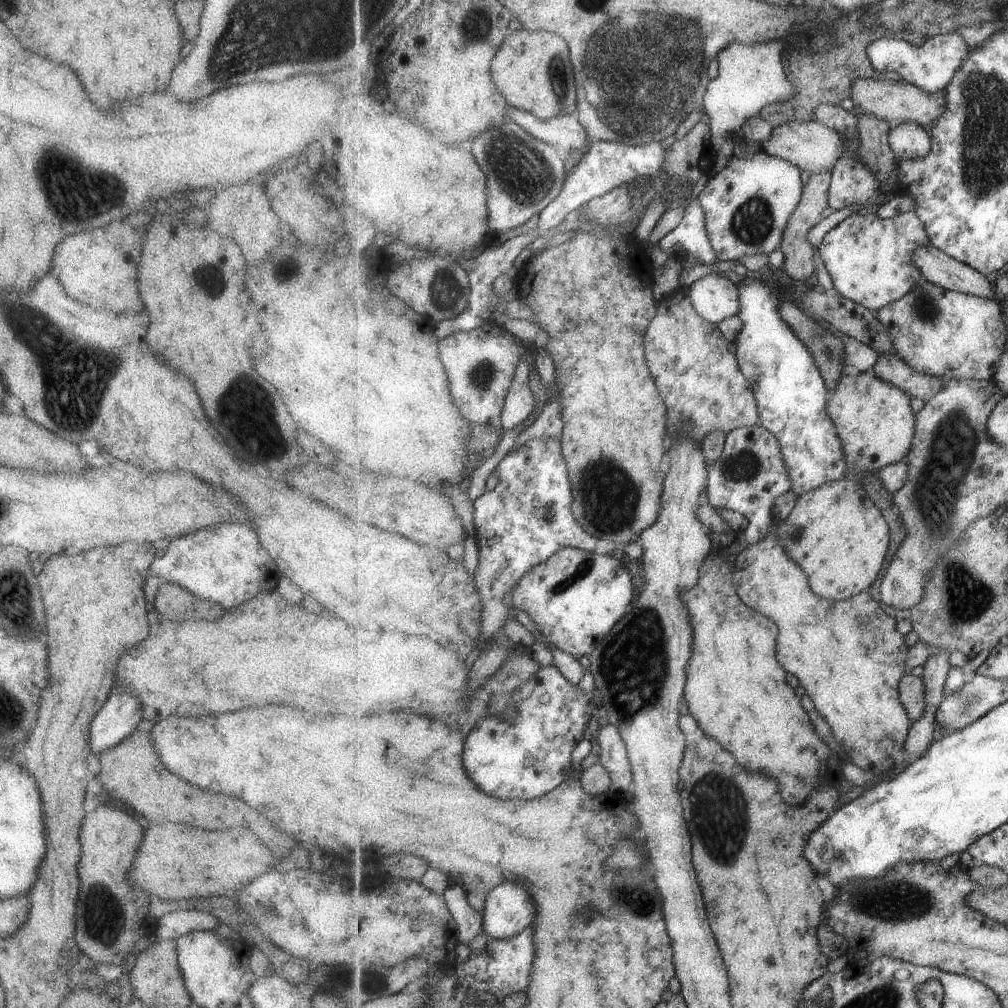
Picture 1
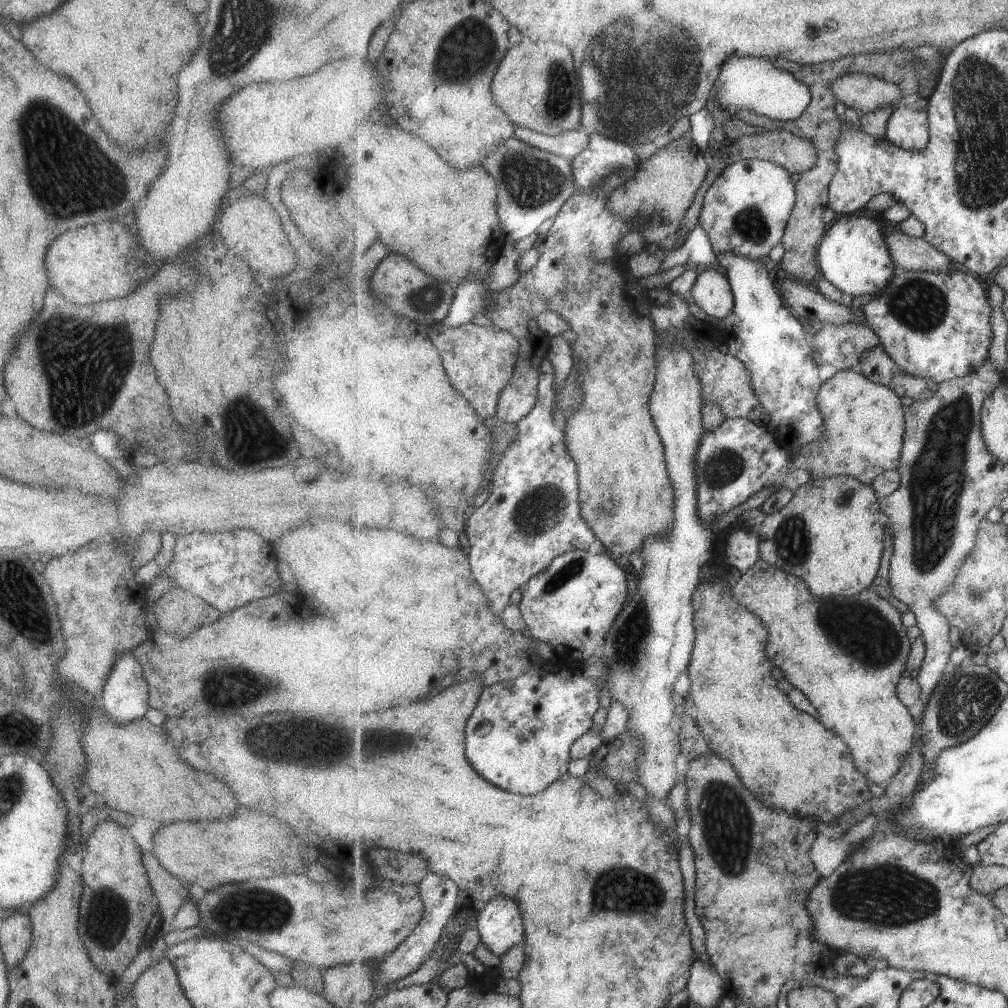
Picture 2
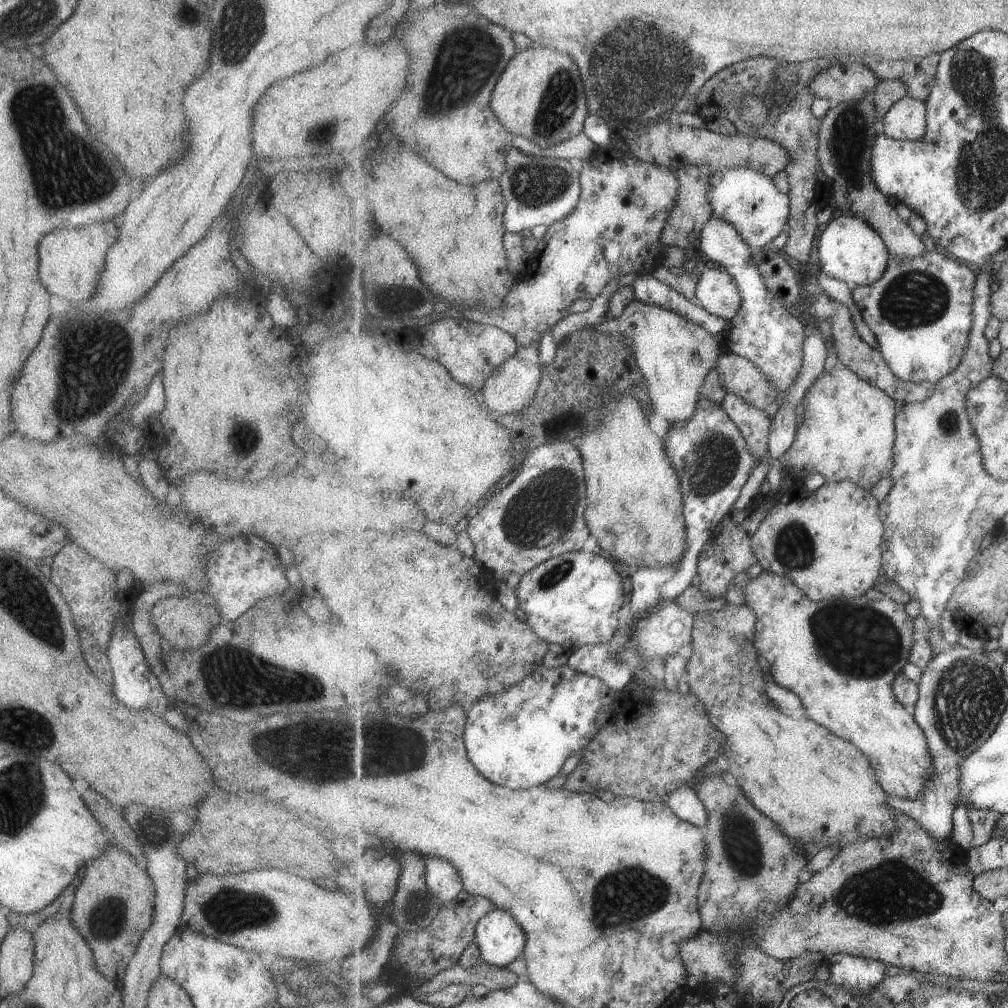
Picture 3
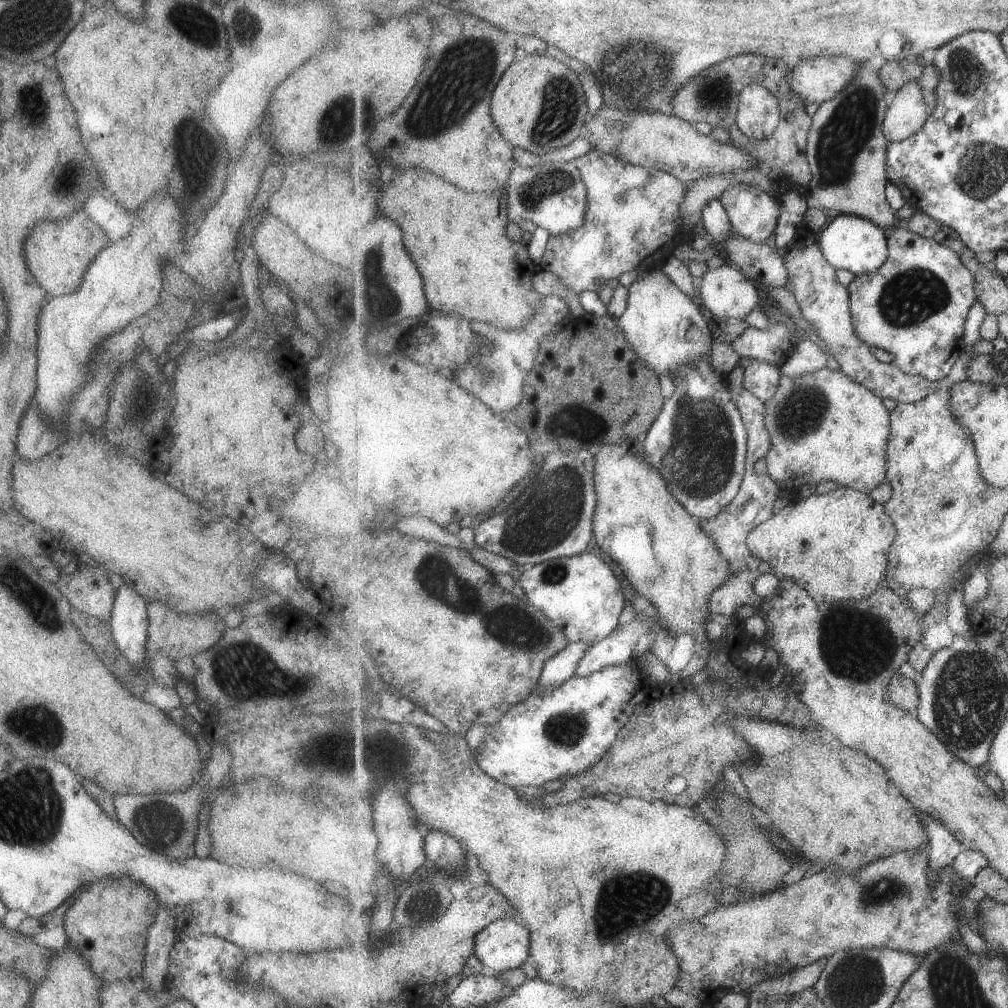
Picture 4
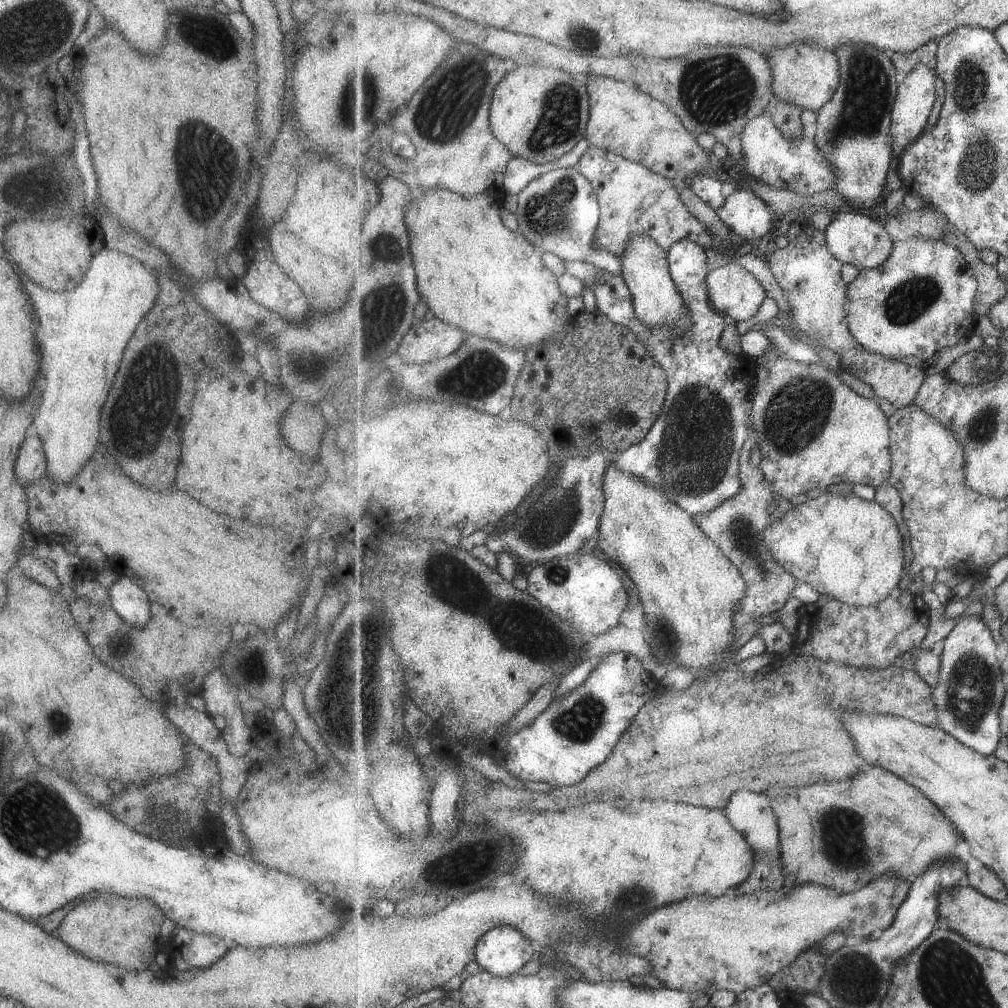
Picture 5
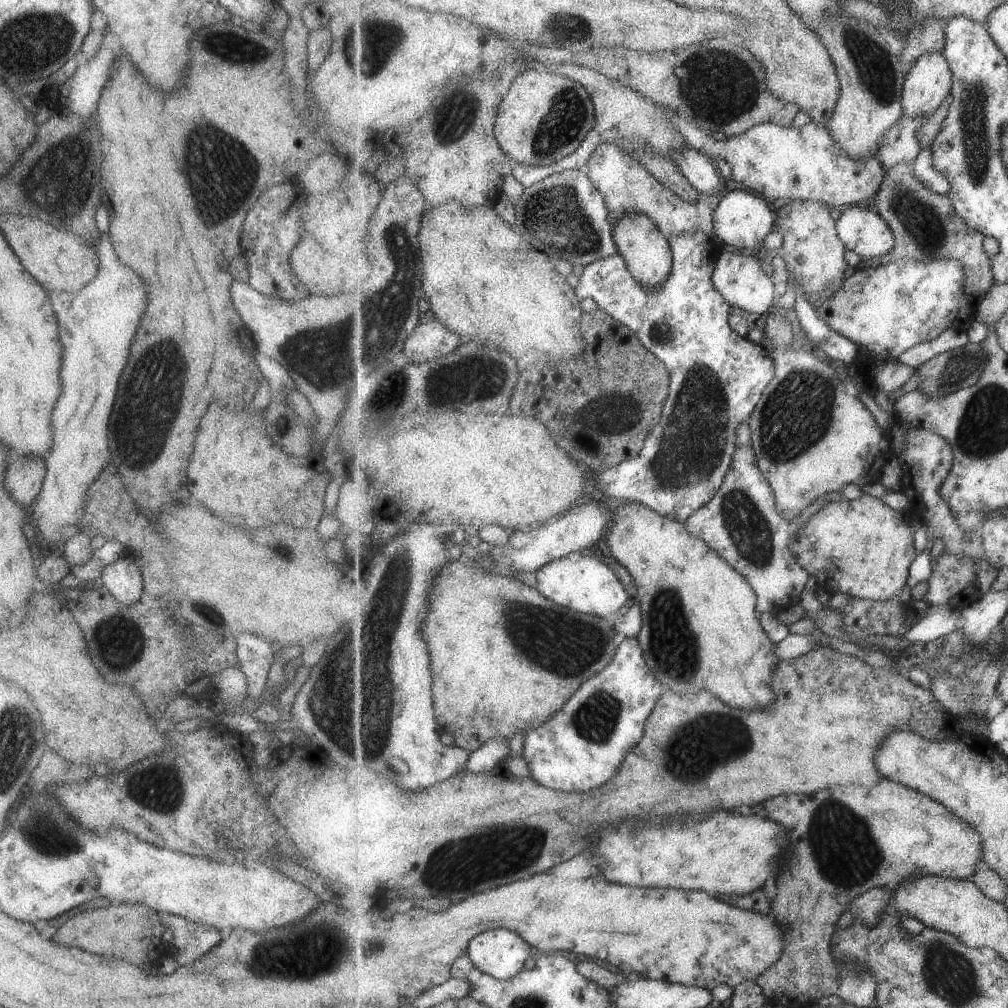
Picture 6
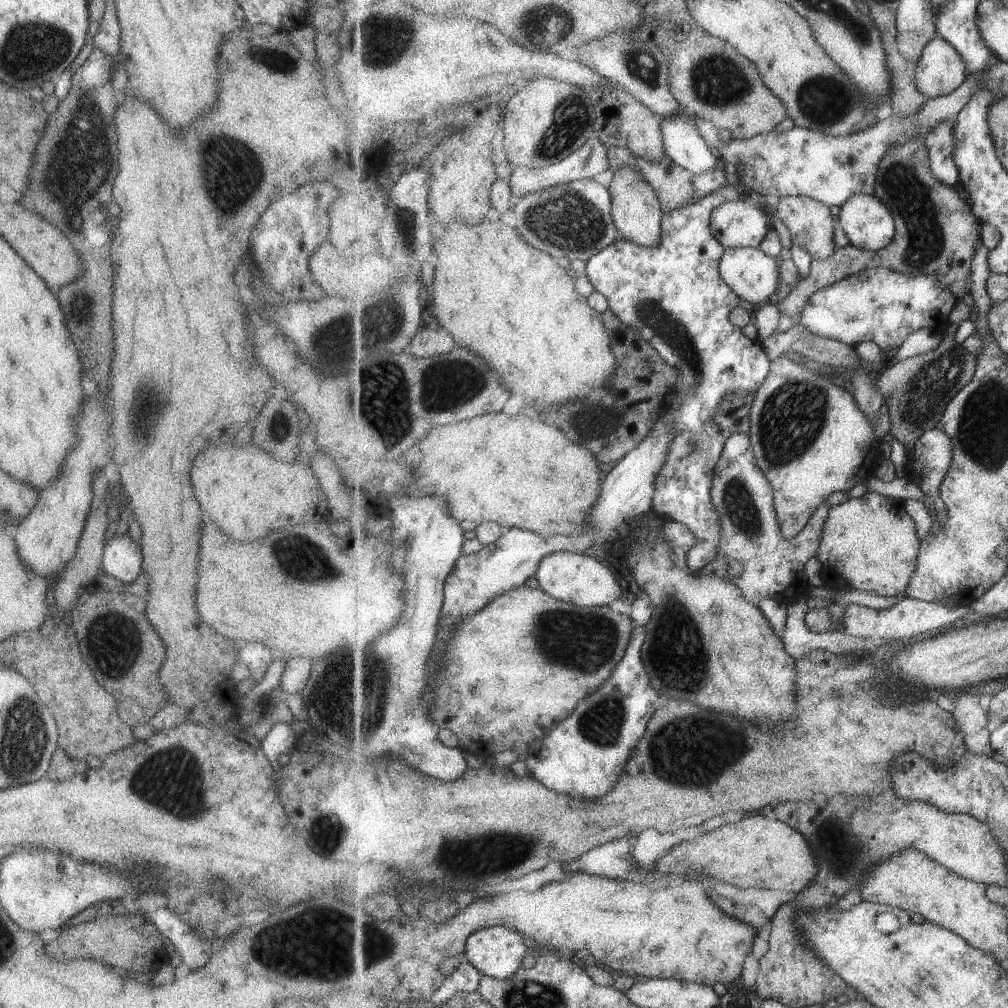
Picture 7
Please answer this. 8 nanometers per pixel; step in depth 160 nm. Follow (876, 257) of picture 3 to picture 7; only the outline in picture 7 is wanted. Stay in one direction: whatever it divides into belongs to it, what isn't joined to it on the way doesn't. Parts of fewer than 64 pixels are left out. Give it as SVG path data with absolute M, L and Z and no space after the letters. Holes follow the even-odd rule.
M853 195L842 206L837 220L849 240L866 251L887 247L896 235L896 218L876 195Z

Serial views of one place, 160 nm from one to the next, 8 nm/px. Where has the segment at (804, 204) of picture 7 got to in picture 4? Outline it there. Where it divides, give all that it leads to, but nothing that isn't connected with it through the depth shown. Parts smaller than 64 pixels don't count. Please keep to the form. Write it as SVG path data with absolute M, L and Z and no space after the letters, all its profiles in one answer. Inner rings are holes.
M803 224L797 225L795 234L796 237L784 250L784 259L790 274L785 288L795 296L803 318L810 323L810 329L825 342L842 372L877 396L891 398L897 403L914 403L927 398L935 387L932 381L924 376L910 375L895 363L881 362L872 352L873 348L861 340L853 324L848 287L837 280L838 268L825 256L820 247L819 236Z

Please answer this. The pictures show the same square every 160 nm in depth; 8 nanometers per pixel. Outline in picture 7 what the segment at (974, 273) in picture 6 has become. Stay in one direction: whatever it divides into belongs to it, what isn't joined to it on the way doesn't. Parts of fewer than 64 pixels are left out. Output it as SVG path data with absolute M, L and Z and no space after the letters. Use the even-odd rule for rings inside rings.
M917 135L910 138L905 144L895 145L880 160L879 172L876 178L876 196L879 197L891 210L896 218L896 235L891 244L878 251L866 251L857 248L852 242L849 246L837 247L836 251L827 258L813 259L809 274L800 279L800 283L779 303L780 312L791 318L793 326L800 322L803 309L807 306L809 298L818 290L835 284L852 274L865 269L888 268L909 276L933 275L943 286L951 289L959 299L965 294L971 294L971 284L967 284L972 276L973 259L976 253L978 240L981 239L981 222L973 212L969 200L965 200L957 187L948 185L932 173L930 169L927 138Z

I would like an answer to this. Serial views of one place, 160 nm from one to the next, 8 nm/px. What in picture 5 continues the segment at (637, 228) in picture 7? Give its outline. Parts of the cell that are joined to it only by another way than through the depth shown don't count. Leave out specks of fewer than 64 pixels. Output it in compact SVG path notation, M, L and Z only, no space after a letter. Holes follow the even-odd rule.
M633 235L622 258L622 275L630 286L636 315L652 327L688 328L691 311L672 277L669 253L652 236Z

